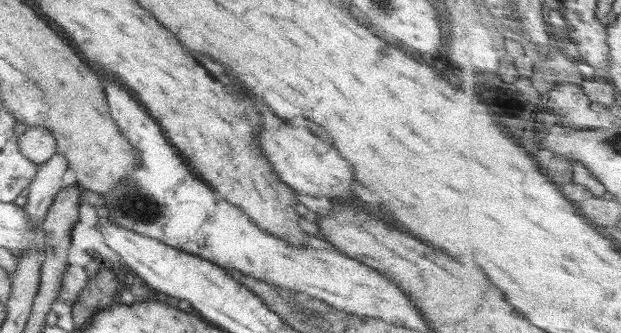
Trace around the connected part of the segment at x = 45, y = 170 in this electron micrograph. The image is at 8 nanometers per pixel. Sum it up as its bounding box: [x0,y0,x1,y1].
[22,152,68,223]

